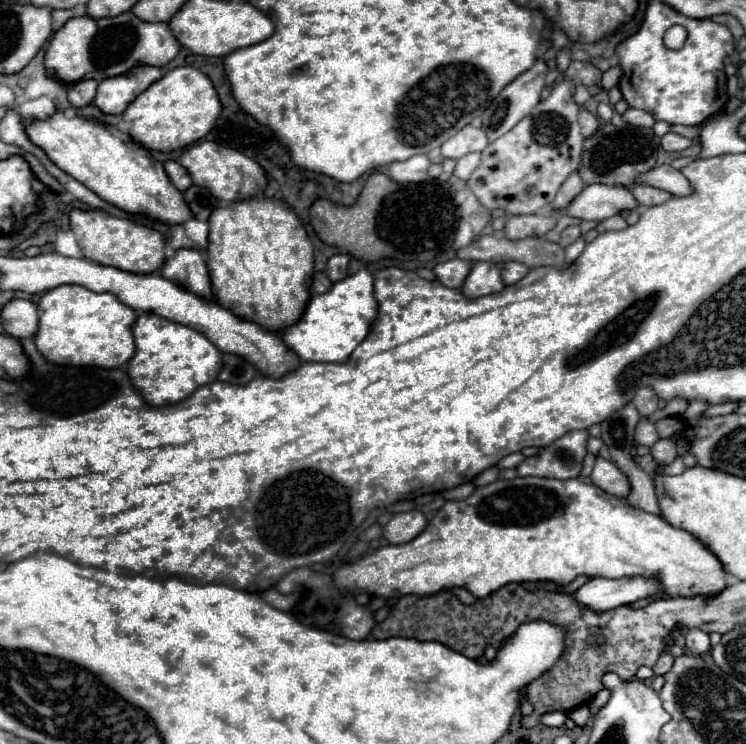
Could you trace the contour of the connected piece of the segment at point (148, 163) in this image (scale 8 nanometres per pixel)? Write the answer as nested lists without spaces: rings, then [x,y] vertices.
[[[61,109],[47,119],[23,119],[23,123],[27,137],[41,147],[59,169],[81,181],[107,203],[113,203],[127,213],[149,215],[151,219],[165,223],[183,223],[193,217],[181,191],[173,187],[163,169],[163,161],[169,155],[145,149],[113,125],[79,115],[67,117]]]

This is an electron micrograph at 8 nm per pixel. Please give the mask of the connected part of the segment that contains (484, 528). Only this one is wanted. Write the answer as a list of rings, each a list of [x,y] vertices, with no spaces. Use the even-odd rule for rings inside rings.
[[[515,477],[511,481],[507,479],[497,479],[485,487],[477,487],[475,493],[463,501],[447,501],[437,513],[435,517],[429,521],[429,525],[423,529],[423,533],[419,533],[415,539],[401,543],[401,545],[385,545],[381,549],[377,549],[375,553],[359,559],[353,565],[343,565],[335,571],[333,579],[335,585],[341,591],[367,591],[367,593],[375,593],[381,597],[393,597],[393,591],[397,591],[399,595],[433,595],[441,589],[451,589],[451,587],[465,587],[467,591],[471,591],[475,597],[487,597],[489,593],[497,591],[499,587],[507,585],[507,583],[523,583],[523,581],[555,581],[559,585],[567,585],[571,583],[575,577],[579,575],[589,575],[589,577],[631,577],[631,575],[641,575],[641,573],[661,573],[661,587],[665,593],[669,595],[679,595],[679,597],[689,597],[693,593],[717,593],[717,589],[721,589],[721,585],[727,585],[725,579],[725,569],[721,565],[721,561],[717,561],[717,557],[713,557],[713,553],[709,553],[709,549],[705,549],[705,545],[701,545],[701,541],[697,541],[691,533],[685,533],[683,529],[677,529],[673,525],[669,525],[663,517],[659,515],[651,515],[651,513],[641,513],[641,509],[633,509],[631,505],[625,505],[623,499],[605,493],[603,489],[595,487],[593,483],[583,483],[581,479],[543,479],[543,477]]]

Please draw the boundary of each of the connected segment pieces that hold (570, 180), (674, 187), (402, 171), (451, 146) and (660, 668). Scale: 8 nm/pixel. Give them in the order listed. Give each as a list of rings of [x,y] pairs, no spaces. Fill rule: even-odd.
[[[575,171],[575,173],[571,173],[569,177],[567,177],[567,181],[561,185],[561,189],[559,189],[559,193],[557,193],[557,197],[555,197],[555,201],[553,201],[553,213],[557,213],[559,209],[563,209],[573,197],[577,197],[577,193],[581,193],[581,189],[583,189],[583,181],[581,181],[581,177],[579,177],[579,173]]]
[[[659,165],[653,167],[651,171],[639,175],[633,185],[651,185],[657,189],[665,189],[671,195],[685,195],[691,193],[691,185],[689,181],[685,181],[685,177],[681,175],[681,171],[673,169],[671,165]]]
[[[413,155],[407,161],[391,163],[389,177],[397,183],[421,183],[427,179],[429,165],[431,165],[431,161],[427,155]]]
[[[465,125],[457,135],[453,135],[449,141],[441,145],[441,155],[445,159],[459,159],[473,151],[483,151],[489,145],[485,131],[477,129],[473,125]]]
[[[669,641],[667,643],[667,647],[665,647],[665,651],[661,653],[661,657],[659,657],[659,661],[655,663],[655,667],[653,667],[653,671],[655,671],[655,675],[665,675],[669,669],[671,669],[671,665],[673,665],[673,655],[669,653],[669,647],[673,645],[673,641]]]

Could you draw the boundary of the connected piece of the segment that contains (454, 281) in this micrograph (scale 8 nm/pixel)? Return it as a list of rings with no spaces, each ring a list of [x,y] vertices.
[[[449,259],[445,263],[437,263],[435,265],[435,275],[437,279],[445,285],[445,287],[453,287],[459,289],[465,281],[465,273],[469,273],[469,261],[457,261],[457,259]]]

